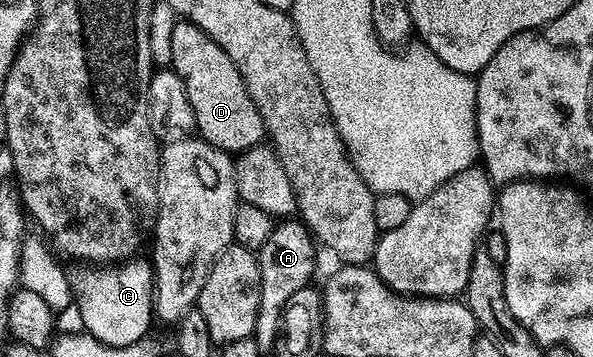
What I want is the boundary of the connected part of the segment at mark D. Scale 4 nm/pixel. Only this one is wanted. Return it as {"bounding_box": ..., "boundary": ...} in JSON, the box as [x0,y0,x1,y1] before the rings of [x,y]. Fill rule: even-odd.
{"bounding_box":[171,19,266,154],"boundary":[[[178,19],[171,30],[172,71],[179,74],[191,102],[195,132],[211,146],[230,154],[246,152],[266,139],[265,123],[231,58],[199,26]]]}

